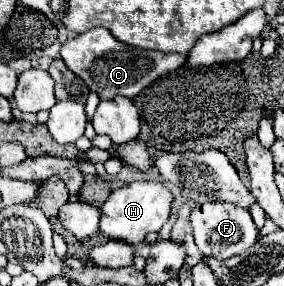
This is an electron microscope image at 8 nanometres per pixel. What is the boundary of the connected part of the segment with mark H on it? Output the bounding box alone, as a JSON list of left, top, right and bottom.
[101,182,173,248]

